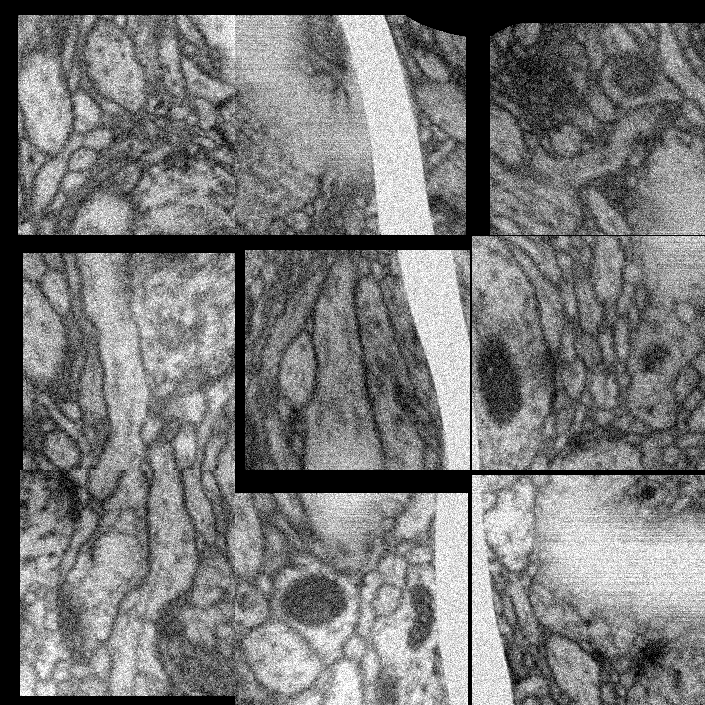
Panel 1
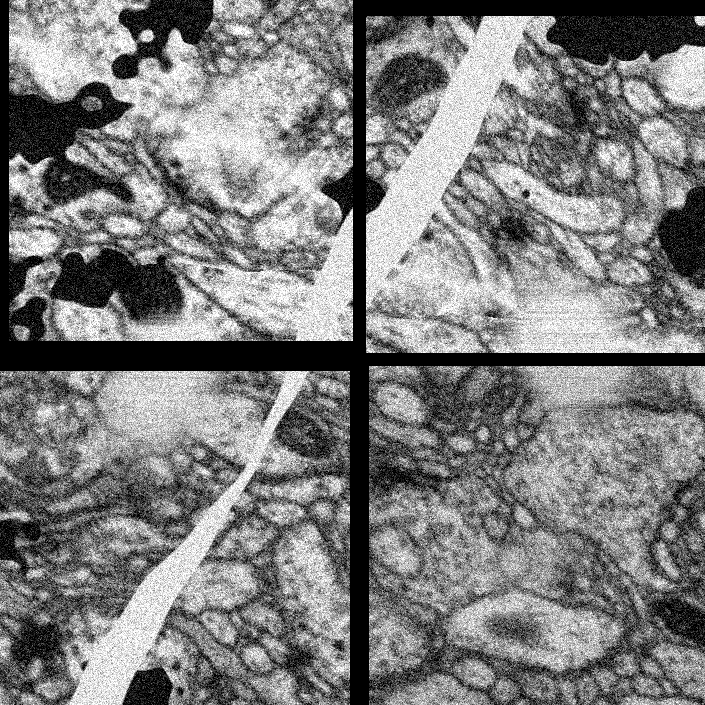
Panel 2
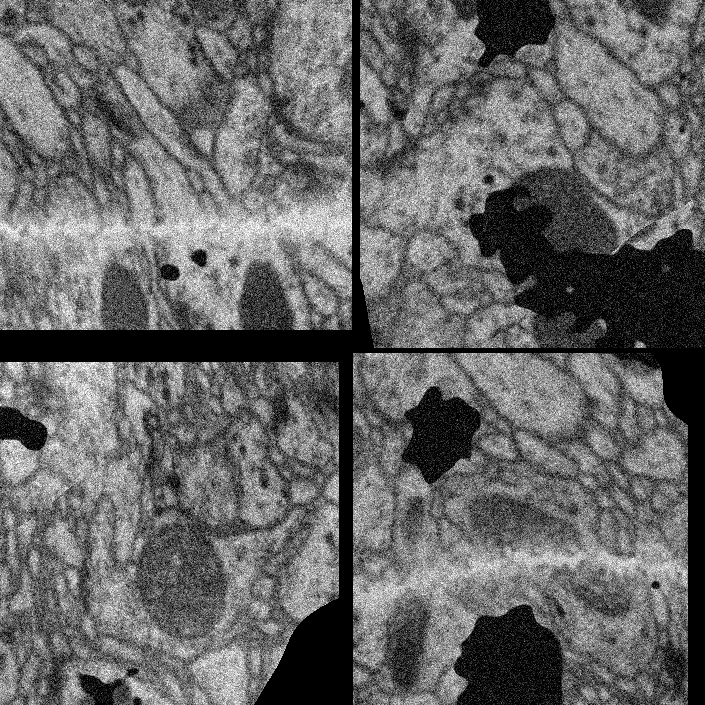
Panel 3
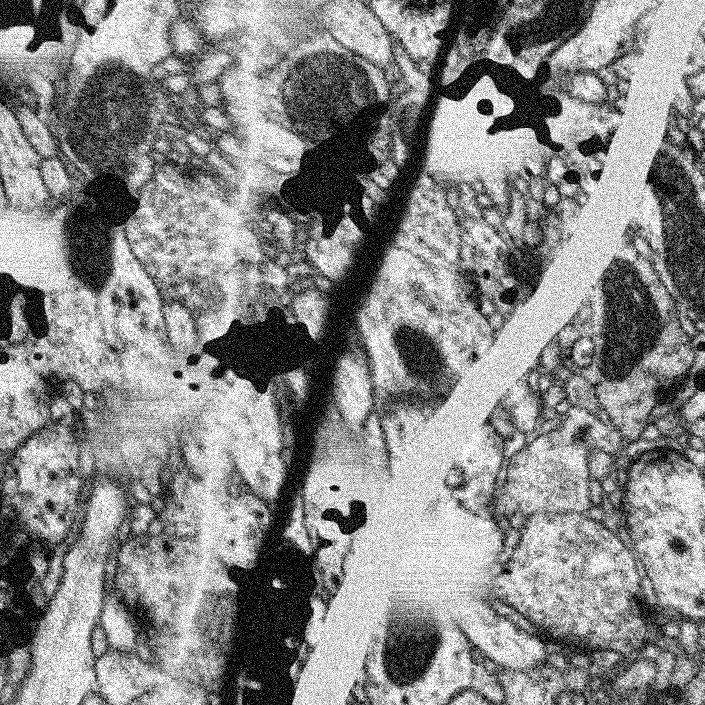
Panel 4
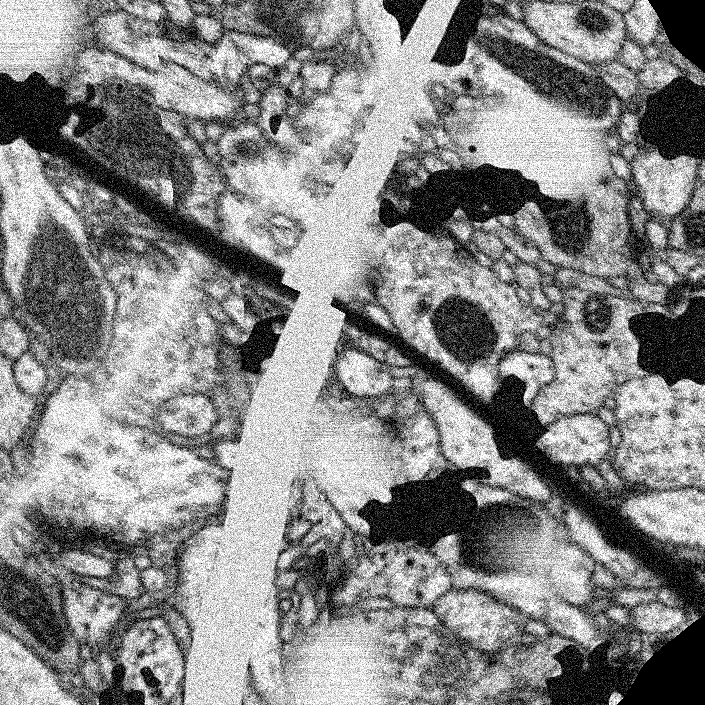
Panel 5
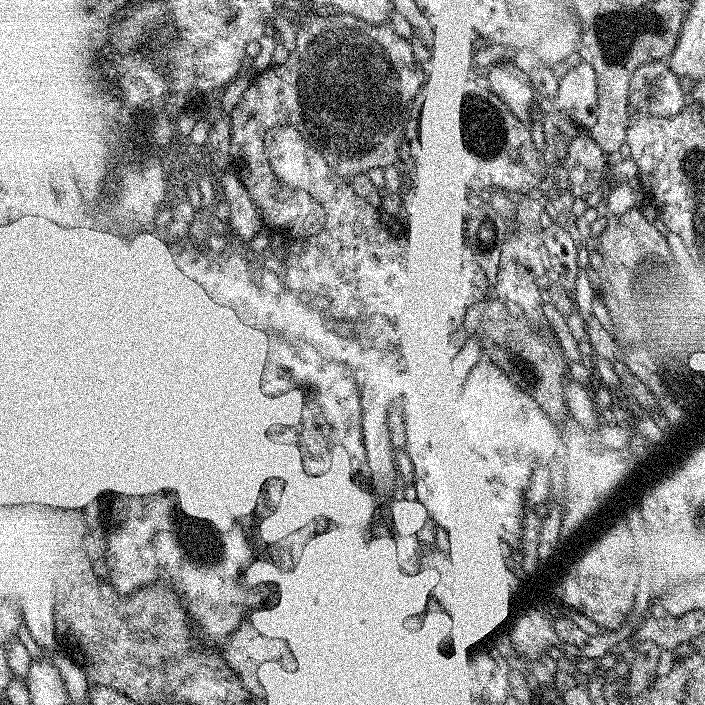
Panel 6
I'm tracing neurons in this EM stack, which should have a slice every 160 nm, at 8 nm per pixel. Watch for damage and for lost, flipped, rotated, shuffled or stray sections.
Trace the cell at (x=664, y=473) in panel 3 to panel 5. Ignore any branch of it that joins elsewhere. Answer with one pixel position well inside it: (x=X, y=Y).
(x=664, y=181)

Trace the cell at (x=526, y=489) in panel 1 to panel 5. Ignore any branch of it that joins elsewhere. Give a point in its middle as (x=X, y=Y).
(x=582, y=439)

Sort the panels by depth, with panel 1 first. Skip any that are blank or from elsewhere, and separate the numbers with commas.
1, 2, 5, 4, 6, 3

